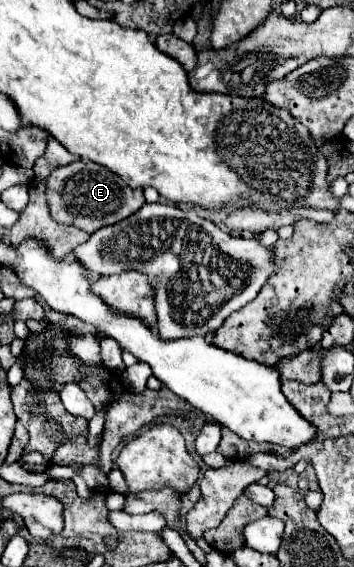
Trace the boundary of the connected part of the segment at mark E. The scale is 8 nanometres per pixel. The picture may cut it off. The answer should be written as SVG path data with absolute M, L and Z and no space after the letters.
M78 160L68 166L54 168L46 178L46 198L50 214L58 224L70 224L88 234L102 226L124 220L146 202L142 188L130 188L124 180L120 180L118 174L88 160Z

